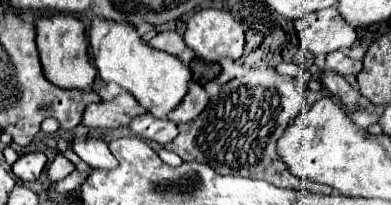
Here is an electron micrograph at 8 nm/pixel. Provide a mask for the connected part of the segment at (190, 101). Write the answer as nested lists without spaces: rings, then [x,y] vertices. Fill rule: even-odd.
[[[190,81],[188,93],[184,95],[184,101],[180,101],[178,109],[174,109],[168,115],[168,119],[174,121],[174,123],[192,121],[194,117],[198,117],[202,113],[202,109],[206,107],[206,103],[208,103],[208,93],[196,81]]]

